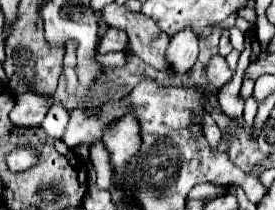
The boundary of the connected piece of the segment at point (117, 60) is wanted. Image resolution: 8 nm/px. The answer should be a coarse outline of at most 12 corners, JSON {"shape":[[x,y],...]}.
{"shape":[[124,53],[96,55],[104,67],[122,67],[128,59]]}

